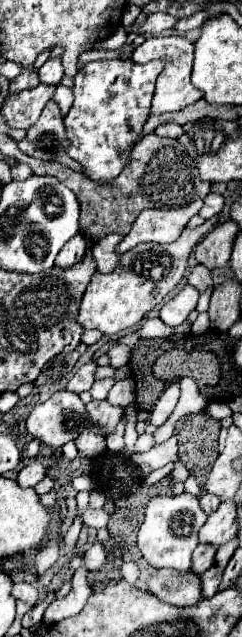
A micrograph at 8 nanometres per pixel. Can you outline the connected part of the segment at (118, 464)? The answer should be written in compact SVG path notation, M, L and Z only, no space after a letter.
M104 451L94 459L88 457L76 457L76 459L66 459L64 455L56 455L48 467L48 475L58 483L64 485L72 479L72 475L88 475L88 477L96 477L96 489L98 491L106 491L106 493L116 493L114 501L114 515L108 521L108 533L112 539L116 541L124 541L124 559L132 559L138 561L140 559L140 551L136 549L136 531L144 519L144 507L150 501L150 497L154 495L170 495L170 481L168 477L154 483L154 485L144 485L144 477L142 473L122 455L122 453L114 453L114 451Z

